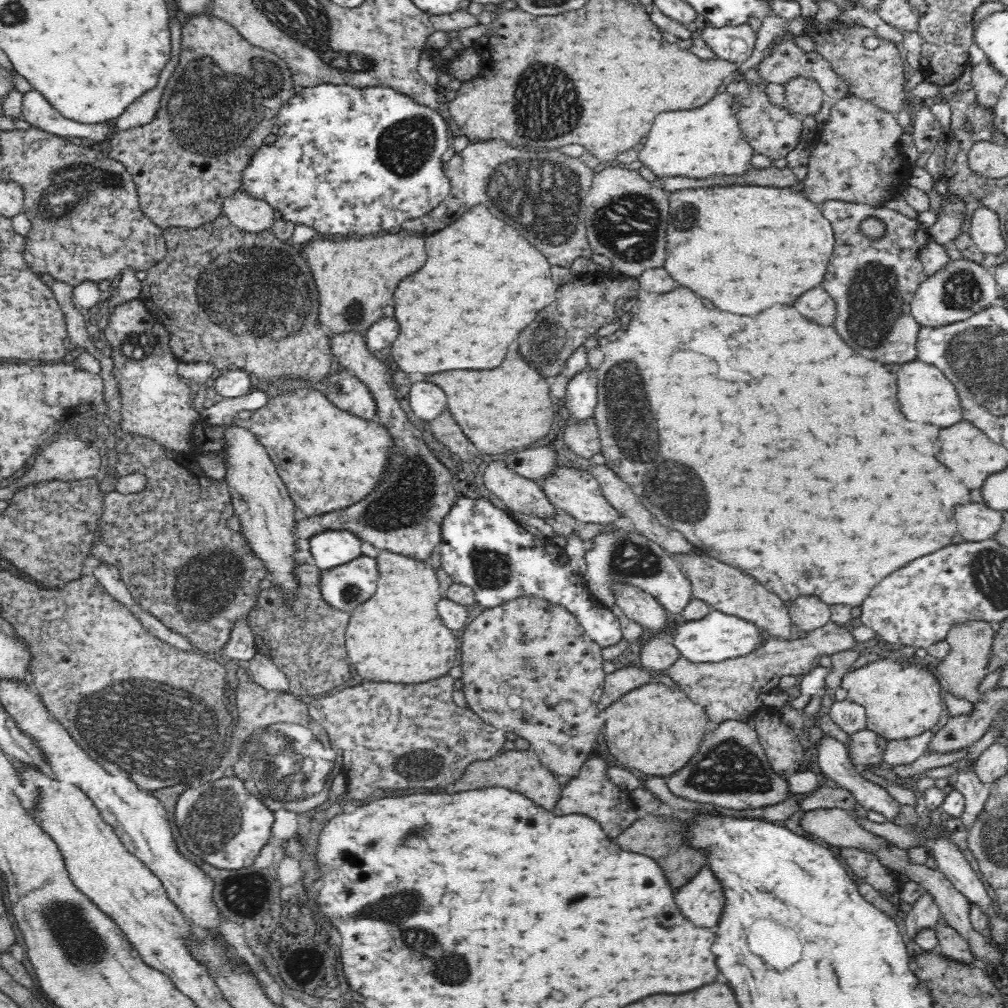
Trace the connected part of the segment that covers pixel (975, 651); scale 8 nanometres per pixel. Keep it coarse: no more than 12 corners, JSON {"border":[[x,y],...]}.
{"border":[[954,624],[951,651],[933,670],[951,694],[975,703],[991,671],[996,626]]}

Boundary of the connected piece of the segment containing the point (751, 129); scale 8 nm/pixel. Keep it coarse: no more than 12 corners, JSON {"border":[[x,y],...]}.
{"border":[[743,77],[728,83],[740,129],[772,160],[800,141],[802,117]]}

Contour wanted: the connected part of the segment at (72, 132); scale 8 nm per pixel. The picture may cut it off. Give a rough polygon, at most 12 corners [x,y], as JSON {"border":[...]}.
{"border":[[34,89],[23,94],[23,120],[61,137],[101,144],[107,122],[64,117]]}

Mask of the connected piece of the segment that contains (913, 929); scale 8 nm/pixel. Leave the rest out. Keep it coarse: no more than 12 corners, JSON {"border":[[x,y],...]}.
{"border":[[924,892],[904,918],[912,943],[921,930],[934,928],[940,909]]}

